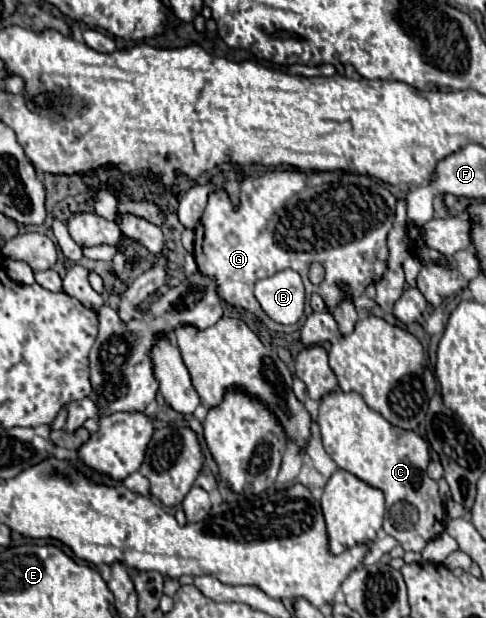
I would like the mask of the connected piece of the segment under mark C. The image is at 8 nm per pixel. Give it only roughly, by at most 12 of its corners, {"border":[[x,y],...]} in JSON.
{"border":[[358,393],[320,399],[324,449],[340,469],[406,501],[416,525],[384,531],[422,551],[444,529],[430,447]]}

